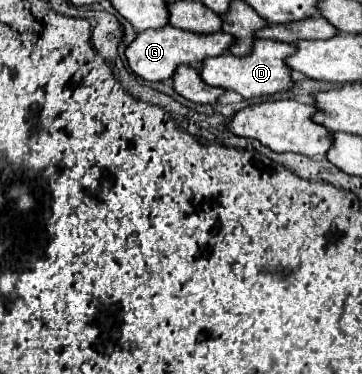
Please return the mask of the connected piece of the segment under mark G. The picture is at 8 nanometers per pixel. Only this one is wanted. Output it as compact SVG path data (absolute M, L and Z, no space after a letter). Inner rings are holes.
M168 24L166 28L144 30L142 34L136 34L136 38L126 46L126 58L128 58L128 66L134 70L134 74L138 74L140 78L150 80L150 82L158 82L158 80L162 82L162 80L172 78L176 66L180 66L180 64L200 66L200 62L204 58L224 54L232 42L234 42L234 38L222 30L220 30L220 34L190 34L188 30L178 30Z

